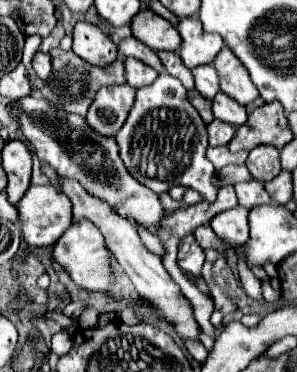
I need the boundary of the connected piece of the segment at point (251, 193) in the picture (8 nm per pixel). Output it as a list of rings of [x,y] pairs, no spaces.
[[[259,180],[239,182],[239,184],[235,184],[235,192],[237,192],[239,204],[245,208],[255,208],[255,206],[271,202],[271,196],[267,194],[263,182],[259,182]]]

